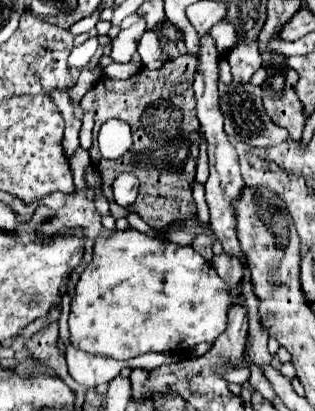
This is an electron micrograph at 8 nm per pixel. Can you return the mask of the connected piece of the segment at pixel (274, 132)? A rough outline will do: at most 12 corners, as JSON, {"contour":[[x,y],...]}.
{"contour":[[260,88],[220,96],[224,132],[260,148],[286,142],[270,122]]}

